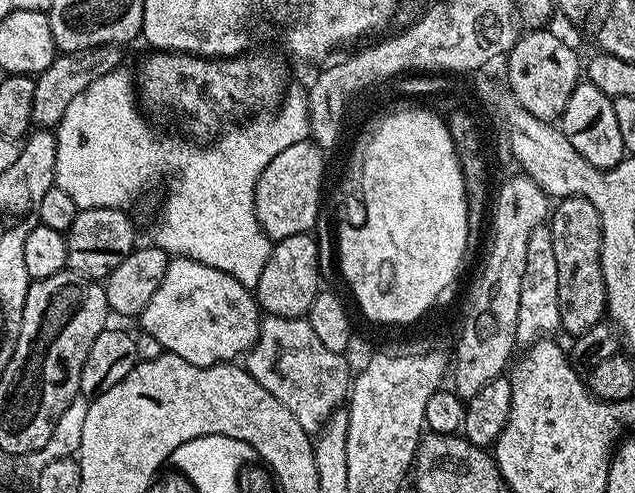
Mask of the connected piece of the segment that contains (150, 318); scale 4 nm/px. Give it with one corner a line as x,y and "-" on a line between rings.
177,255
170,260
167,275
163,275
163,283
159,283
159,291
155,291
155,295
151,295
151,303
143,307
139,315
139,329
161,343
164,352
179,355
179,359
195,367
211,369
215,365
236,362
253,348
259,335
262,316
256,296
247,287
243,287
239,279
190,257

